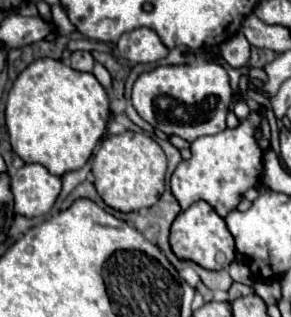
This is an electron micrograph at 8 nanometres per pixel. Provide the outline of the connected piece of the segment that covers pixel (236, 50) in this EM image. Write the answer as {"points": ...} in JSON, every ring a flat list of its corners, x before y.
{"points":[[236,33,232,39,220,45,220,53,230,67,244,67,250,57,250,43,244,39,242,33]]}

